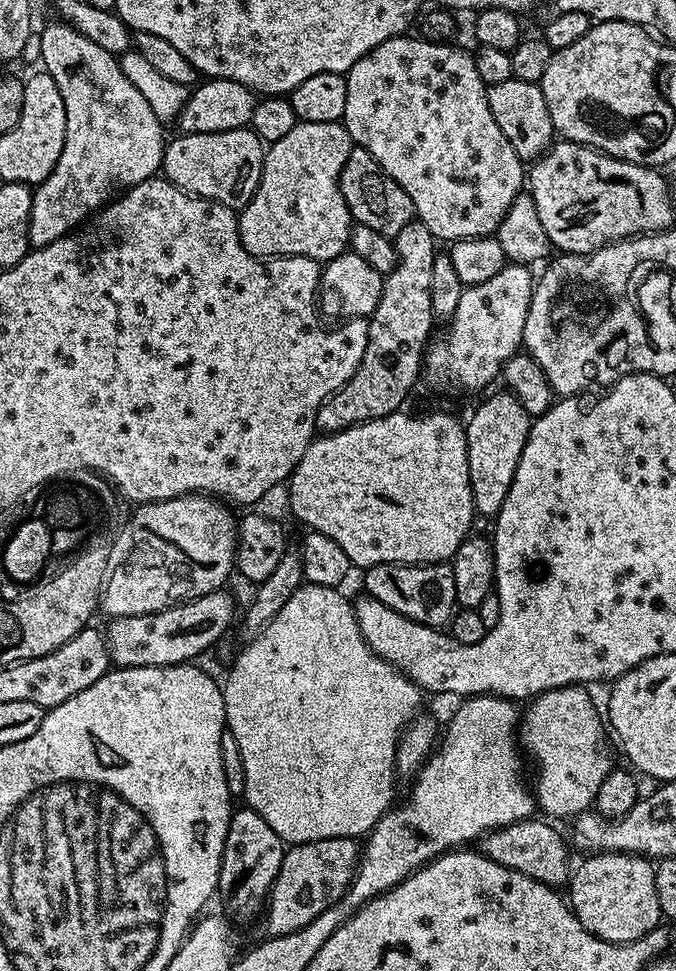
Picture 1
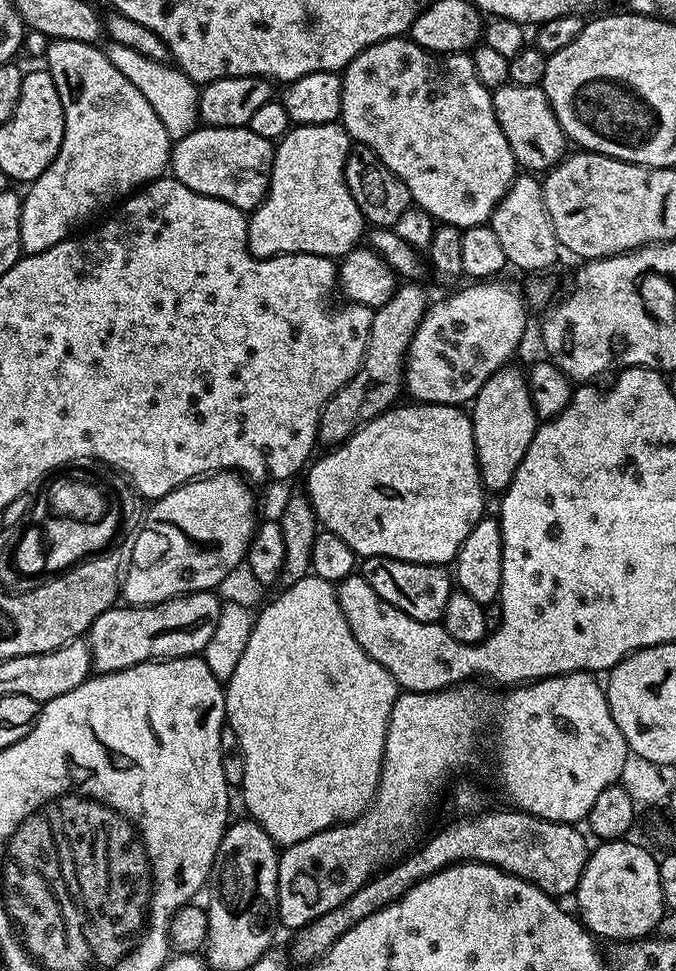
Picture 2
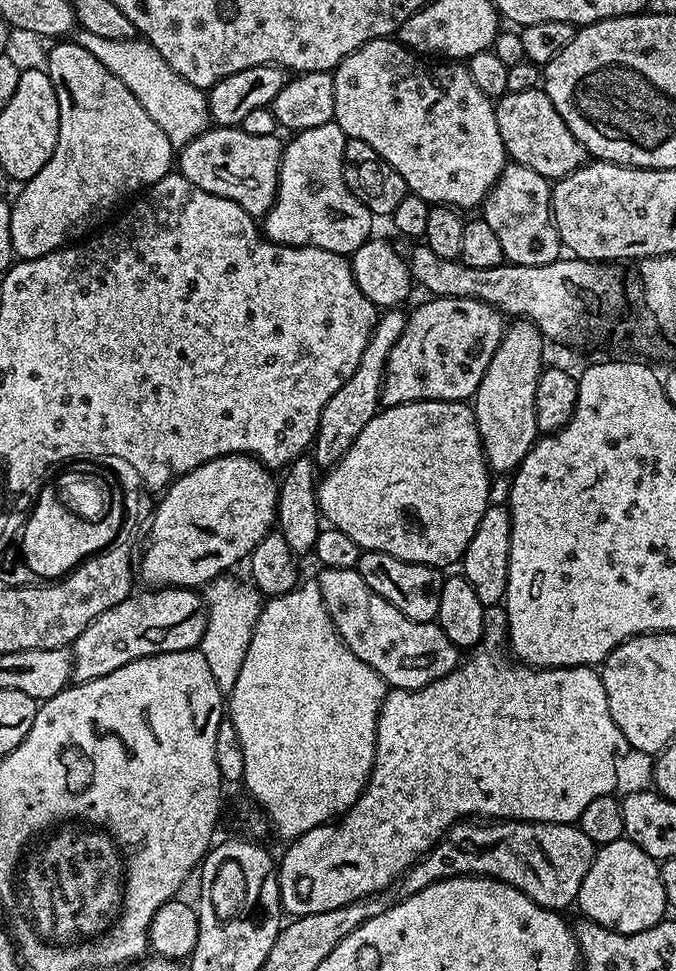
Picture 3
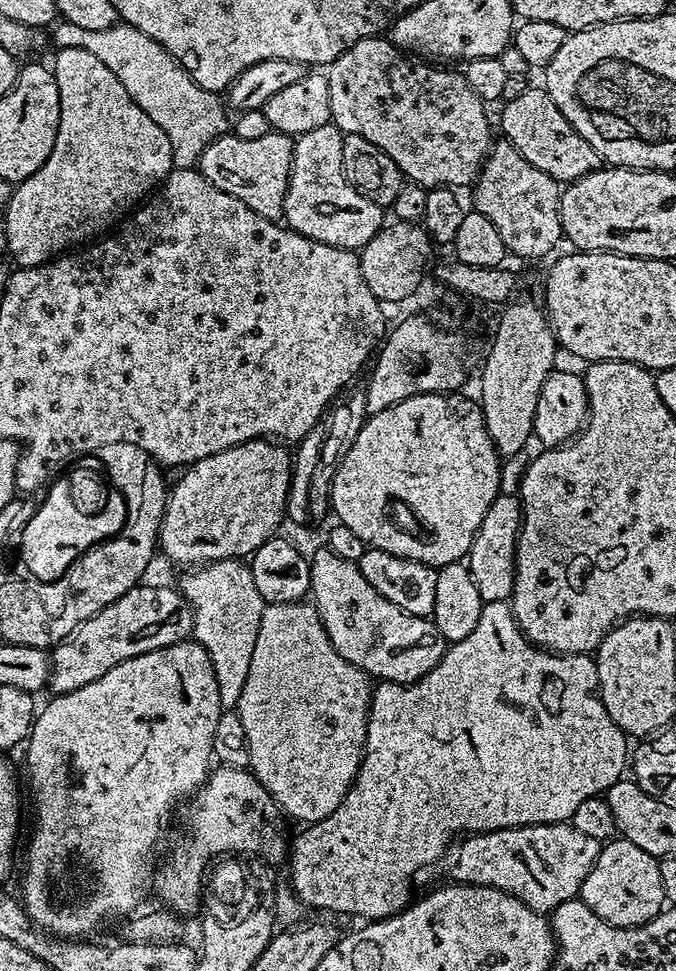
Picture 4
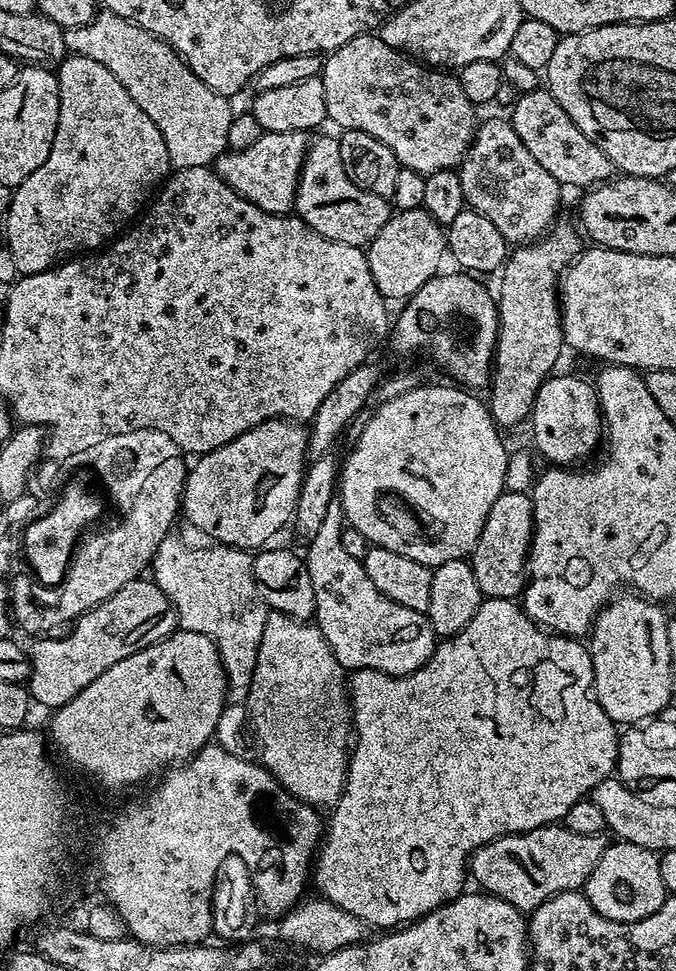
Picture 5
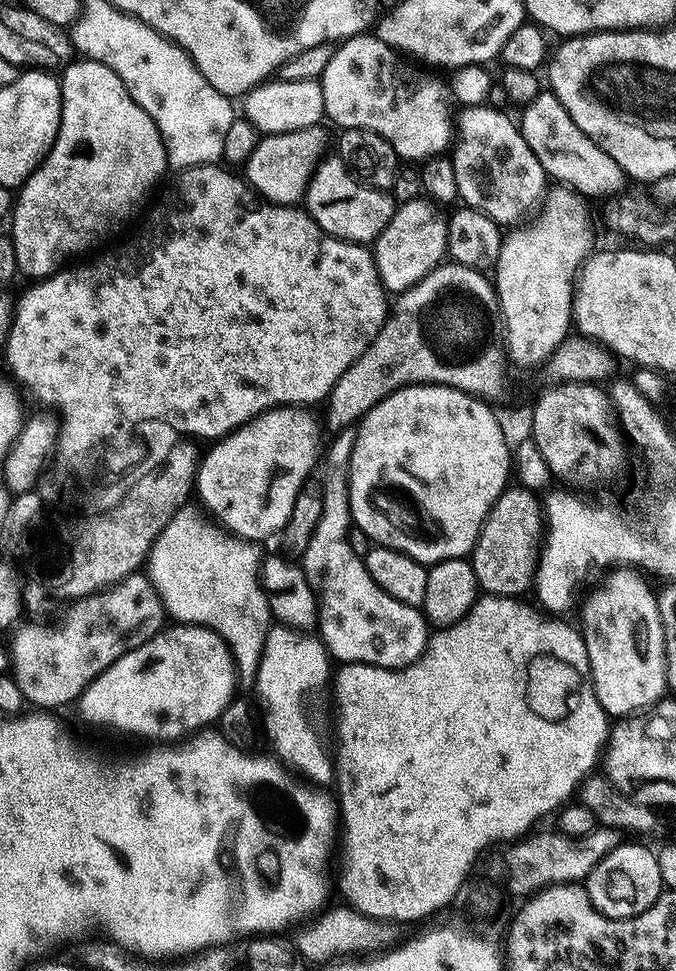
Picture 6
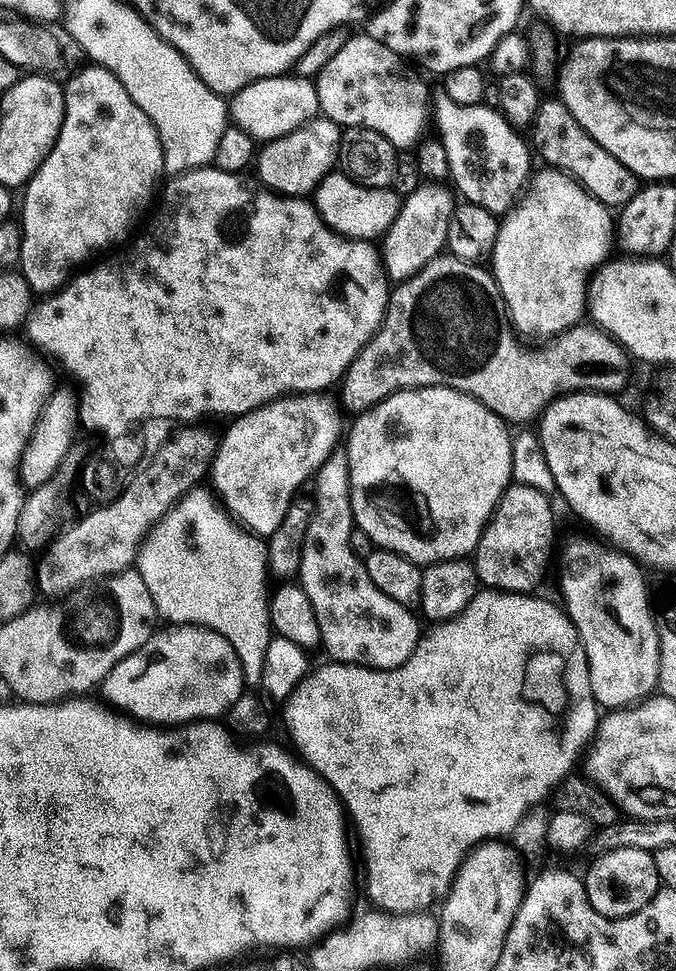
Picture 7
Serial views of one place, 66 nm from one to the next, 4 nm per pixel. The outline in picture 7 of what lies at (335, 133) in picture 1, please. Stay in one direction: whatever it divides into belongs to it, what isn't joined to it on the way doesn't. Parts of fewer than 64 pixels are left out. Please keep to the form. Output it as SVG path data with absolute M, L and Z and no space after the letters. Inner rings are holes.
M333 170L316 187L314 203L326 226L333 228L339 236L372 242L383 237L396 221L402 197L392 188L367 188L344 175L343 171Z

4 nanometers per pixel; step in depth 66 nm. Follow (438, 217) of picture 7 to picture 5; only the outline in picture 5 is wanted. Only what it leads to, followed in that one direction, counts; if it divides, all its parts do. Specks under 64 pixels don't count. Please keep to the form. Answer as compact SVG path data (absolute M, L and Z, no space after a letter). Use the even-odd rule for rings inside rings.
M423 207L397 211L367 245L366 255L370 274L374 274L374 282L382 295L389 301L403 301L441 271L440 259L446 256L446 232Z

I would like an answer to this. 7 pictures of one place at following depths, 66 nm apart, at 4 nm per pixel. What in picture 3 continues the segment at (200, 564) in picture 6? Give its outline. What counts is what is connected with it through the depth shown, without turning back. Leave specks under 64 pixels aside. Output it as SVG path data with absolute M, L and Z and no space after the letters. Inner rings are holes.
M228 574L217 576L203 589L204 603L208 606L208 625L198 649L210 665L210 674L214 674L218 690L225 694L232 692L234 682L238 682L238 674L242 671L242 662L246 662L246 650L250 650L250 638L262 607L261 593L255 587L247 583L239 584L230 577Z

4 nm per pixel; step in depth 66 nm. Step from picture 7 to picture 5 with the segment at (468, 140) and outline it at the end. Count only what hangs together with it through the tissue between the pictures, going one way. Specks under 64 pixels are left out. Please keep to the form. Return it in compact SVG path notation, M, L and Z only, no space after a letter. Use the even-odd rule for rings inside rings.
M507 119L488 120L475 129L472 145L458 171L465 205L490 218L509 245L524 246L541 239L557 219L562 186L522 146L522 138L518 138Z

